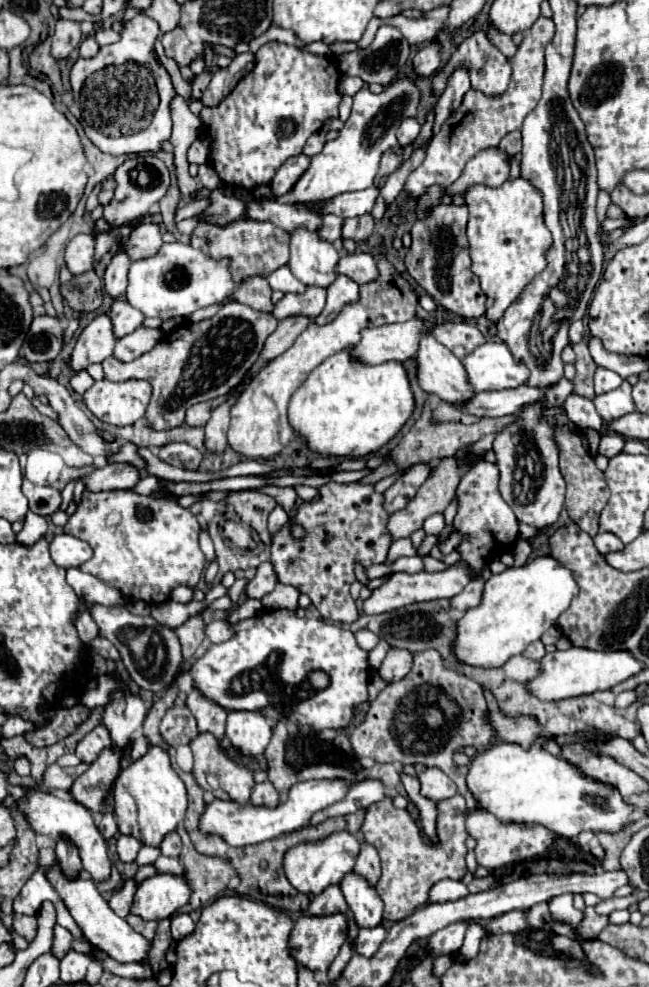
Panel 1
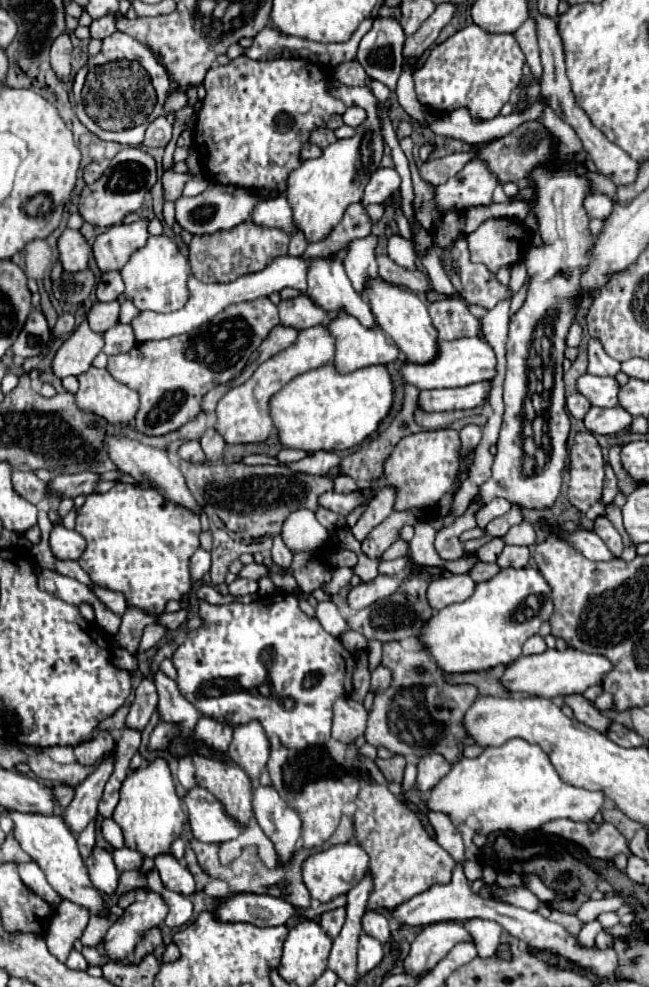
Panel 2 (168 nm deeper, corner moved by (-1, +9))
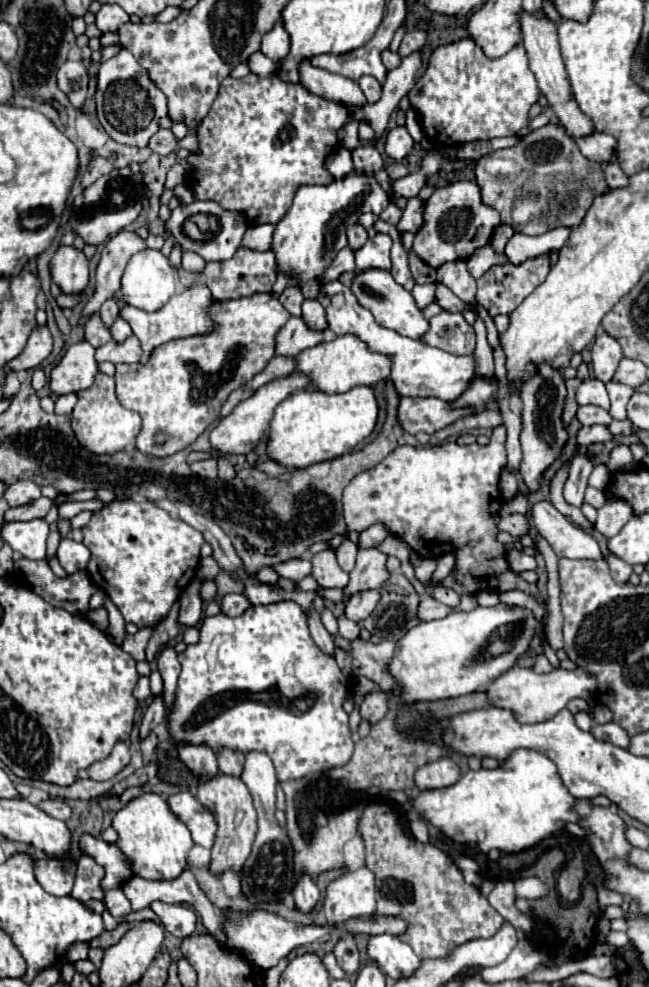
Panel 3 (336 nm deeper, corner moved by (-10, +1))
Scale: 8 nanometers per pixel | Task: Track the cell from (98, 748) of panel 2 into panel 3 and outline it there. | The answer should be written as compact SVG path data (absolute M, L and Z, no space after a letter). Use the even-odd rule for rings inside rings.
M118 742L104 760L98 760L98 762L94 762L92 766L88 766L86 772L88 772L88 776L90 776L92 780L110 780L110 778L114 778L128 762L130 762L128 746L126 746L124 742Z

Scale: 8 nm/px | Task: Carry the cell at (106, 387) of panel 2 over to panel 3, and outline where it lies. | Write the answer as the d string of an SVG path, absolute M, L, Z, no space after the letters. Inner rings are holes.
M98 372L98 378L94 386L78 392L78 404L72 410L72 426L74 432L78 434L78 440L82 446L86 446L94 454L114 454L118 450L124 450L134 444L142 420L138 412L132 412L124 408L116 394L114 394L114 378Z

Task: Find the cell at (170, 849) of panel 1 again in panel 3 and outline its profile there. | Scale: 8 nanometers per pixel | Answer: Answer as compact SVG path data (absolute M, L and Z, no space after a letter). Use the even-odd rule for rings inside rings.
M184 868L182 874L180 874L178 878L174 878L174 880L146 880L146 878L134 876L134 878L130 878L130 882L126 882L126 886L122 886L122 890L124 890L124 894L126 894L126 898L130 900L130 904L132 904L134 910L146 908L146 906L148 906L150 902L154 902L154 900L170 902L170 904L188 902L190 906L194 906L194 908L198 910L204 928L206 928L210 934L214 934L214 938L218 938L222 944L226 944L226 936L224 936L224 932L222 932L222 928L220 928L220 924L222 924L220 910L218 910L218 908L206 898L206 894L200 890L200 886L198 886L198 882L196 882L196 878L194 878L194 872L192 872L190 868Z

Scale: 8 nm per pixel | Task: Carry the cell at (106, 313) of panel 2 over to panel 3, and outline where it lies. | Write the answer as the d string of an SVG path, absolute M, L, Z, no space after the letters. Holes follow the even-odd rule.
M92 314L84 324L84 340L88 340L94 348L100 348L102 344L112 340L110 328L100 320L98 314Z

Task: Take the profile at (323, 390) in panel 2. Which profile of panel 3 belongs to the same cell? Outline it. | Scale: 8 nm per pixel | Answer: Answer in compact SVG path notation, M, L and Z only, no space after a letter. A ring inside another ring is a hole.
M308 386L276 406L270 422L268 456L286 468L308 468L322 460L334 460L374 432L378 412L374 388L370 386L356 386L344 394L326 394Z

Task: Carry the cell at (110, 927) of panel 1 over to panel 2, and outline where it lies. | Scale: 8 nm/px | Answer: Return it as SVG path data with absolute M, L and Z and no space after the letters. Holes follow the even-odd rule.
M7 810L13 820L13 834L21 848L39 864L39 868L45 872L49 884L59 892L61 898L67 898L75 904L85 906L91 914L105 914L107 904L99 890L89 880L87 866L77 850L77 838L75 834L65 826L65 820L61 814L25 814L17 810Z

